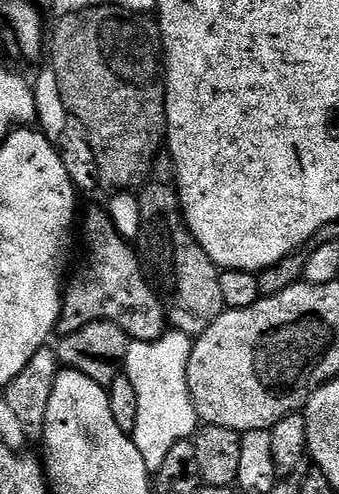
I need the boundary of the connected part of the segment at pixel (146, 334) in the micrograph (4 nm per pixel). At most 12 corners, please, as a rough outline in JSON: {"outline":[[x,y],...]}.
{"outline":[[102,206],[61,291],[58,334],[110,321],[136,343],[168,326],[136,248]]}

